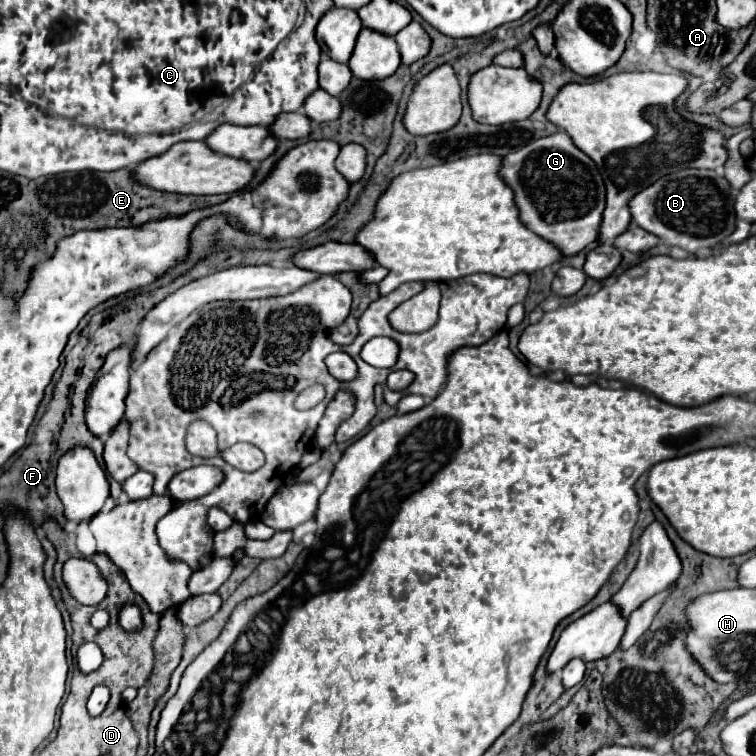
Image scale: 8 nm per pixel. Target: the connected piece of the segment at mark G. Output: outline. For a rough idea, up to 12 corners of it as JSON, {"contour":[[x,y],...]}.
{"contour":[[567,134],[501,158],[523,224],[575,256],[605,186]]}

